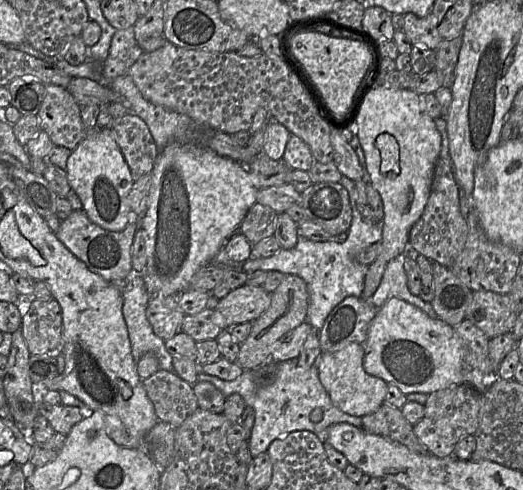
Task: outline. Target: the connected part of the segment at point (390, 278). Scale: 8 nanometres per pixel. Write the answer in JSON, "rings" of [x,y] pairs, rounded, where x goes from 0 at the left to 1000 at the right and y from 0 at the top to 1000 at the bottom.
{"rings":[[[772,520],[750,529],[738,543],[725,584],[715,596],[709,618],[725,631],[748,608],[771,610],[799,627],[822,649],[837,651],[824,618],[813,616],[801,604],[792,604],[778,584],[778,563],[772,551]]]}

